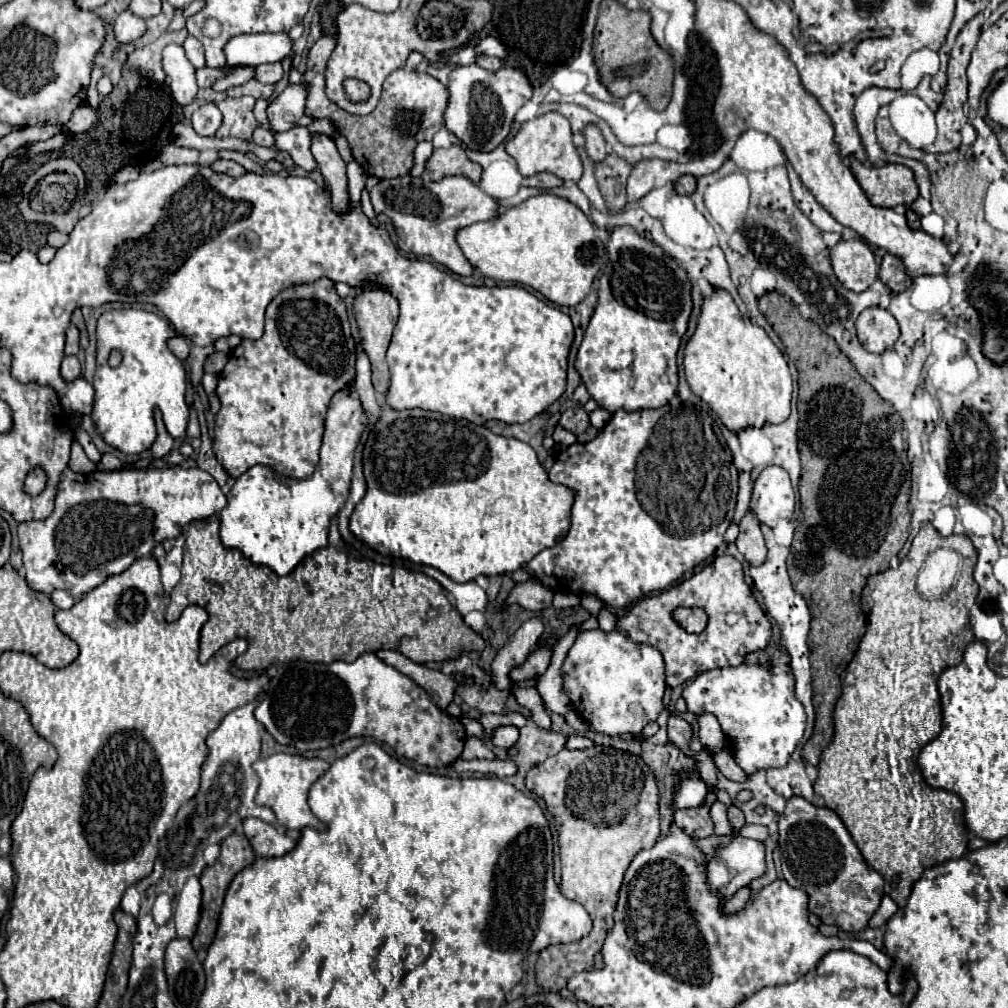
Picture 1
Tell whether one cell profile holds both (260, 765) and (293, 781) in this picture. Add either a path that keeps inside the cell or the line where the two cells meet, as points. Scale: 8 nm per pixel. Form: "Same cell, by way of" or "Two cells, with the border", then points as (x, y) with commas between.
Same cell, by way of (264, 776)

